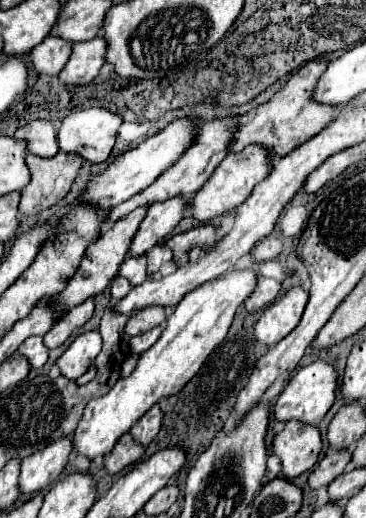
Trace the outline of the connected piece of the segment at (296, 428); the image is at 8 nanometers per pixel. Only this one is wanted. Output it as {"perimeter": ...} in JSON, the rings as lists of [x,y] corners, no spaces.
{"perimeter":[[[288,421],[286,429],[272,441],[272,451],[282,461],[282,473],[288,479],[310,471],[322,451],[322,437],[316,425]]]}

